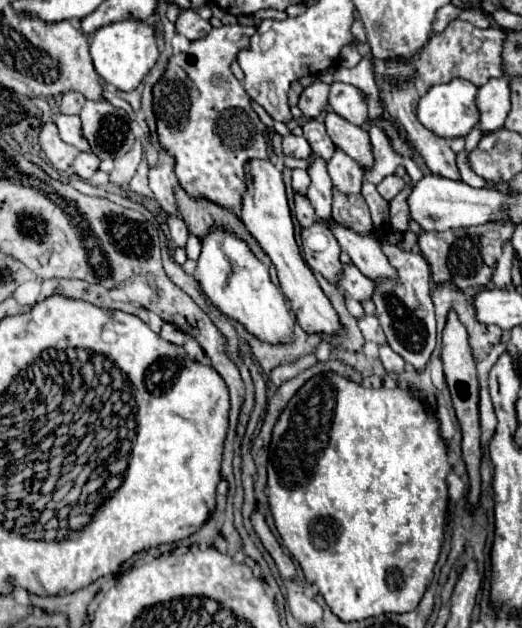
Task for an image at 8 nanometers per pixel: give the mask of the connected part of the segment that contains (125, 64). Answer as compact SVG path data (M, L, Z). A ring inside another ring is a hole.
M128 17L124 21L116 21L116 23L100 27L92 35L92 45L90 45L90 55L98 75L104 79L106 85L112 85L122 91L132 91L138 87L144 75L154 67L158 53L160 51L156 43L154 25L136 17Z

